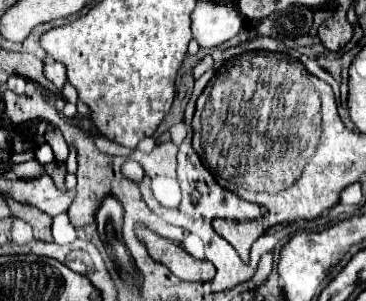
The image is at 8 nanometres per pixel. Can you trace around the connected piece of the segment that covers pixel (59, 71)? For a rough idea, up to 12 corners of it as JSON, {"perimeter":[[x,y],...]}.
{"perimeter":[[49,59],[45,63],[45,77],[61,93],[65,77],[65,67]]}

